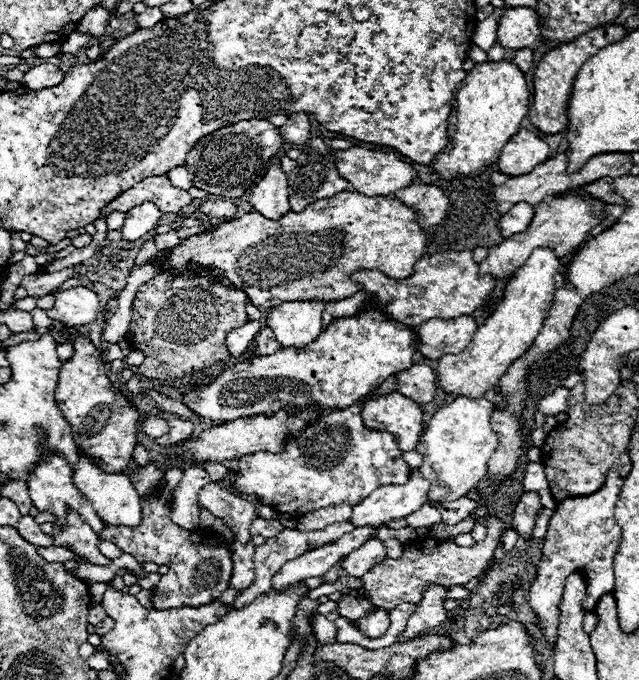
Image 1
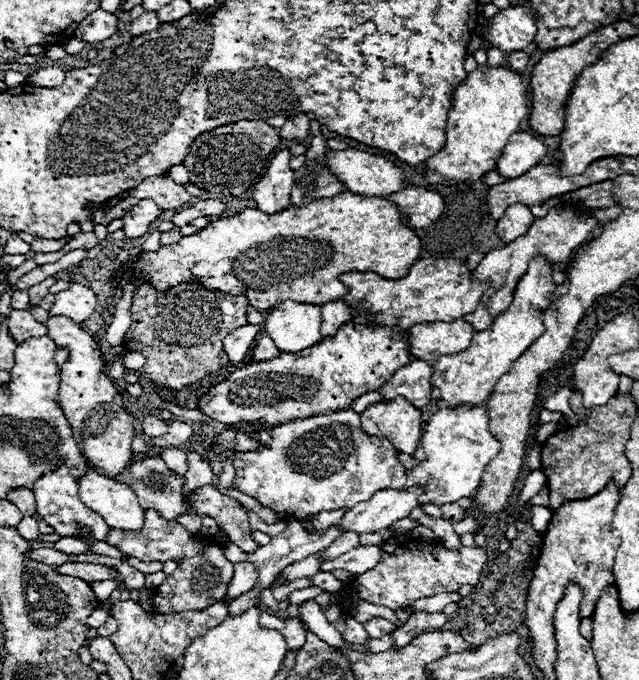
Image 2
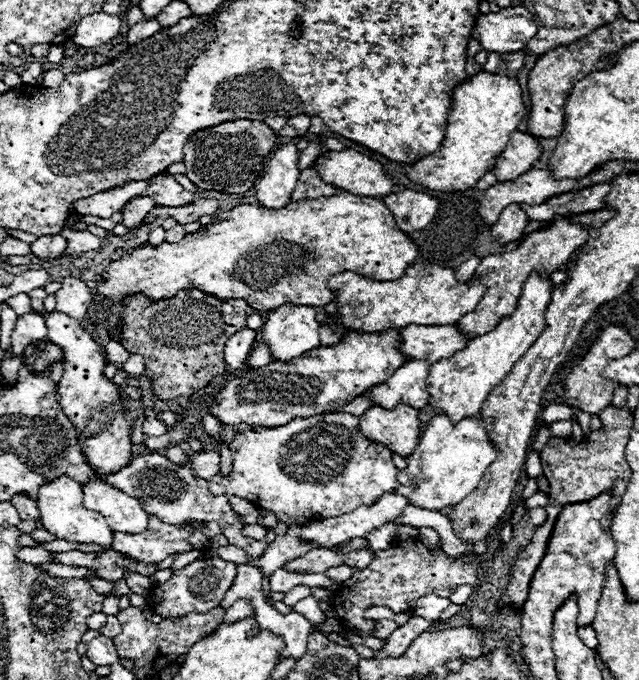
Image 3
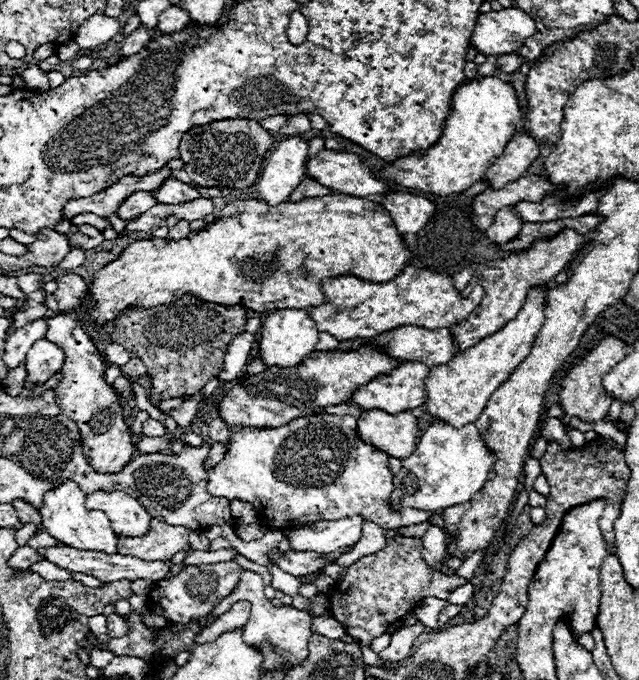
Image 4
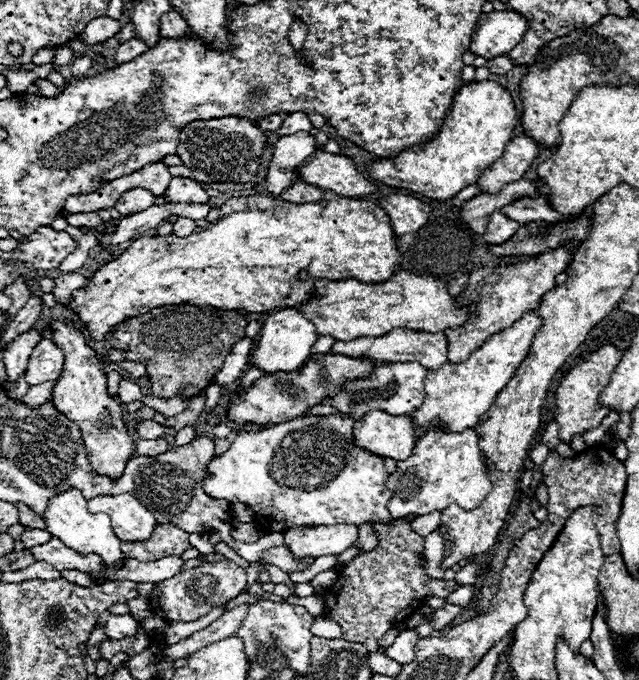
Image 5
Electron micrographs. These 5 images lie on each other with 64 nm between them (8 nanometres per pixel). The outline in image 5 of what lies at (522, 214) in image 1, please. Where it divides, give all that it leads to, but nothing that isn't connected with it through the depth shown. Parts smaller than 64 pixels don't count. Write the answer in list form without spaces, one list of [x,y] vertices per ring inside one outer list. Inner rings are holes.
[[[492,212],[488,228],[482,234],[482,238],[488,244],[504,244],[504,240],[510,240],[518,228],[520,224],[516,224],[514,220],[508,220],[508,216],[504,216],[502,212]]]

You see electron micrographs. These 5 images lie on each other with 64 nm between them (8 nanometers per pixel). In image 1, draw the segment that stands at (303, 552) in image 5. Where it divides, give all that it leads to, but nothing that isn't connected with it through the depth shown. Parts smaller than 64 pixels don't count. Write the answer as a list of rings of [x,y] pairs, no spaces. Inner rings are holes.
[[[418,468],[412,470],[408,484],[398,486],[384,486],[372,492],[368,500],[354,506],[352,522],[356,526],[380,526],[392,518],[404,518],[416,512],[430,492],[430,482],[420,476]]]

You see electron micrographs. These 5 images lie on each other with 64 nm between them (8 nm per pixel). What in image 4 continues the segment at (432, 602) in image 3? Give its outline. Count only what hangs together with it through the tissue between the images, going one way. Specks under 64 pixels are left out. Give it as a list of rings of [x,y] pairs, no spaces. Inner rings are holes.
[[[432,596],[424,598],[418,602],[418,606],[414,608],[414,614],[416,618],[426,626],[426,628],[432,628],[432,630],[438,630],[438,614],[448,606],[446,600],[434,600]]]

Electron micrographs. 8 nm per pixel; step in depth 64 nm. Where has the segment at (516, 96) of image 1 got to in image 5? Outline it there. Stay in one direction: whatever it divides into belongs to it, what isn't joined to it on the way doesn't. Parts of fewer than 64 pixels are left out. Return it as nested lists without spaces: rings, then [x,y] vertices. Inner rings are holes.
[[[482,80],[464,84],[450,106],[436,138],[412,146],[394,158],[380,158],[368,168],[368,174],[388,186],[420,192],[432,200],[454,198],[462,188],[474,184],[480,174],[504,152],[518,124],[516,106],[506,88],[498,82]]]

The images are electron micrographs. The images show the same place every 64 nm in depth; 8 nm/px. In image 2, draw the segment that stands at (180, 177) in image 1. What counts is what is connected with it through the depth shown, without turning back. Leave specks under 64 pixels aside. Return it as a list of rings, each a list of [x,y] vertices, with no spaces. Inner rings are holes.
[[[183,164],[173,166],[168,171],[168,175],[173,179],[173,181],[177,184],[188,184],[189,180],[189,172]]]

